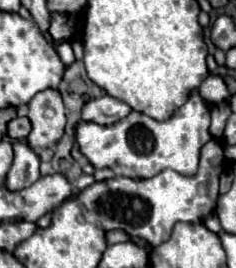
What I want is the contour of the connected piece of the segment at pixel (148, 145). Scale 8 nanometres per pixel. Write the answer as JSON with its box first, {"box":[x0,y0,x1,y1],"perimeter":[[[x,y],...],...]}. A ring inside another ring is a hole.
{"box":[75,91,211,179],"perimeter":[[[193,91],[189,101],[167,121],[155,121],[153,117],[147,117],[139,111],[131,111],[125,119],[109,127],[83,121],[77,125],[75,139],[81,153],[93,167],[107,167],[117,177],[147,179],[155,173],[161,173],[163,169],[173,169],[181,175],[195,175],[199,151],[207,141],[211,141],[209,123],[209,105],[199,97],[197,91]]]}

